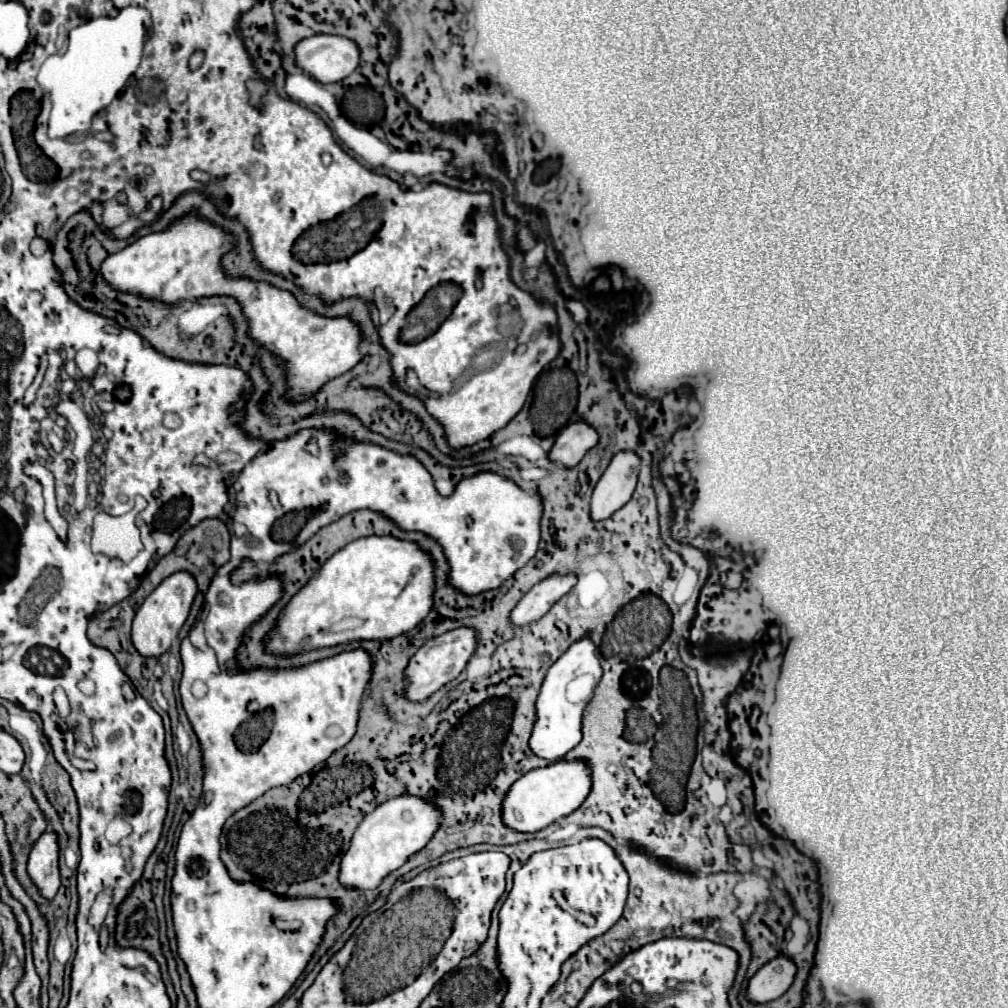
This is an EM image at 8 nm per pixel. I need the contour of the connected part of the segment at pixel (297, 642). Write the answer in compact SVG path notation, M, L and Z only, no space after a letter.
M368 536L356 542L350 542L344 550L338 550L324 566L316 572L316 578L310 578L284 606L276 626L264 638L264 650L268 654L300 654L306 650L330 648L362 640L392 640L412 628L416 628L432 610L432 592L434 592L434 562L422 552L414 542Z

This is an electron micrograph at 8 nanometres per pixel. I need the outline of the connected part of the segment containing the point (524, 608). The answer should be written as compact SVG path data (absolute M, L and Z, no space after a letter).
M566 574L566 576L550 576L542 582L538 582L512 610L510 614L510 622L518 628L526 628L532 622L540 620L564 594L568 594L576 584L576 576L574 574Z

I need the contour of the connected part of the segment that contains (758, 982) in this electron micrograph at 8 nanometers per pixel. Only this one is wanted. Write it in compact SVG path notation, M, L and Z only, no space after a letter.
M778 956L764 964L748 982L748 1000L752 1004L768 1004L780 998L792 984L796 976L796 966L790 958Z

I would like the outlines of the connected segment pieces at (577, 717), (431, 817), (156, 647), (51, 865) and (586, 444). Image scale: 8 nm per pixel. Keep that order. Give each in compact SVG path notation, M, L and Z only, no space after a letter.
M590 638L574 642L548 670L536 698L536 722L528 740L530 752L548 762L562 760L582 740L582 712L602 676L598 650Z
M398 796L364 816L356 828L348 850L340 860L340 884L350 890L374 890L384 876L398 870L410 856L422 850L440 826L440 812L416 796Z
M180 572L180 574L168 576L144 600L144 604L138 608L138 612L136 612L134 620L132 620L132 646L136 648L136 652L140 656L158 658L164 652L168 652L168 648L178 638L178 632L180 632L180 628L184 626L184 622L188 618L188 610L192 606L192 600L194 600L196 592L198 592L196 580L188 572Z
M46 832L40 836L36 846L28 856L26 872L30 880L36 884L42 898L52 900L60 888L60 872L58 872L58 842L54 832Z
M574 422L558 434L552 450L548 452L548 460L564 468L574 468L598 442L594 428L584 422Z

